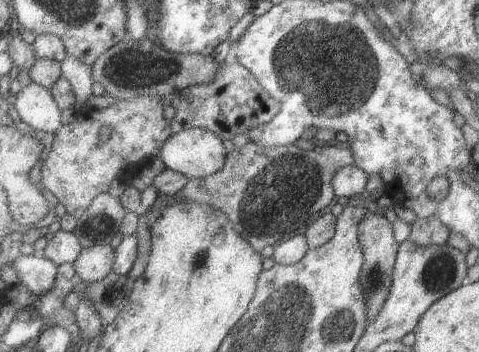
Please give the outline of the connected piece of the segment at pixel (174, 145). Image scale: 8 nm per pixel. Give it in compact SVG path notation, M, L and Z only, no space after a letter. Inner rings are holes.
M190 128L172 133L161 149L167 169L190 179L202 179L219 172L226 165L223 141L205 128Z

